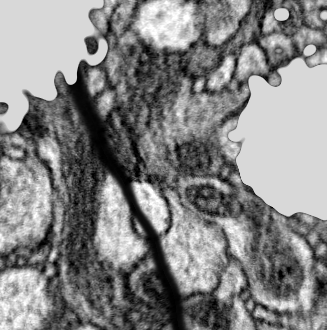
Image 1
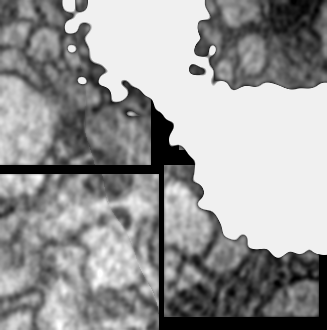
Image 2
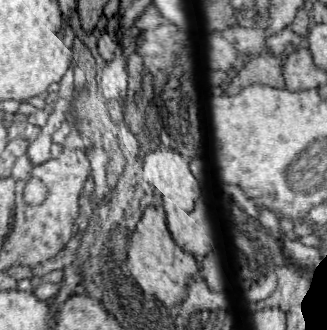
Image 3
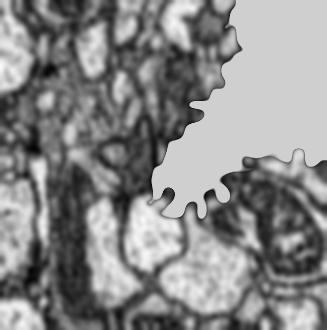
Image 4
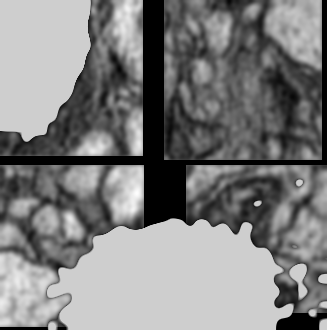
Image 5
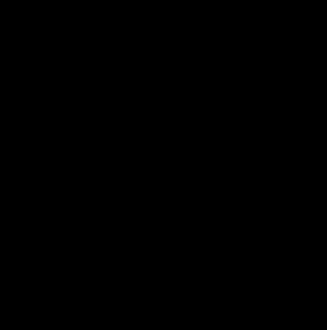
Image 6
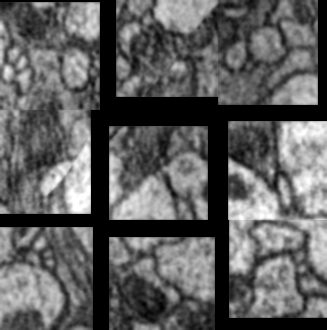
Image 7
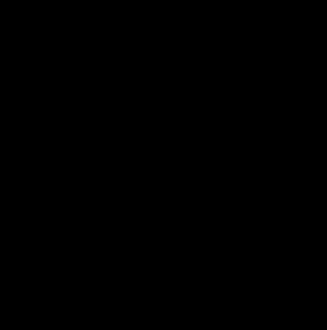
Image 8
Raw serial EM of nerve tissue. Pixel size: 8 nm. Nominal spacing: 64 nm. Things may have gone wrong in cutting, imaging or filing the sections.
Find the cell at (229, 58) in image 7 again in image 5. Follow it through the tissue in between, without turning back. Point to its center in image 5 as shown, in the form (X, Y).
(73, 230)

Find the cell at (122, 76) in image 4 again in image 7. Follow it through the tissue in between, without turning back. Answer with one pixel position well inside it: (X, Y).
(120, 69)

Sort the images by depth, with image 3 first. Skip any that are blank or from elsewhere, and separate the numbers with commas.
3, 5, 4, 1, 2, 7

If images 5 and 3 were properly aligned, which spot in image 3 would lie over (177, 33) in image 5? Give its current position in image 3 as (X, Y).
(134, 8)

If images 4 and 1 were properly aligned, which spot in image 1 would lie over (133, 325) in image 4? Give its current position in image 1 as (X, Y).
(144, 287)

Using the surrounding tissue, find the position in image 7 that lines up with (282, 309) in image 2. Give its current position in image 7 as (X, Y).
(41, 294)

